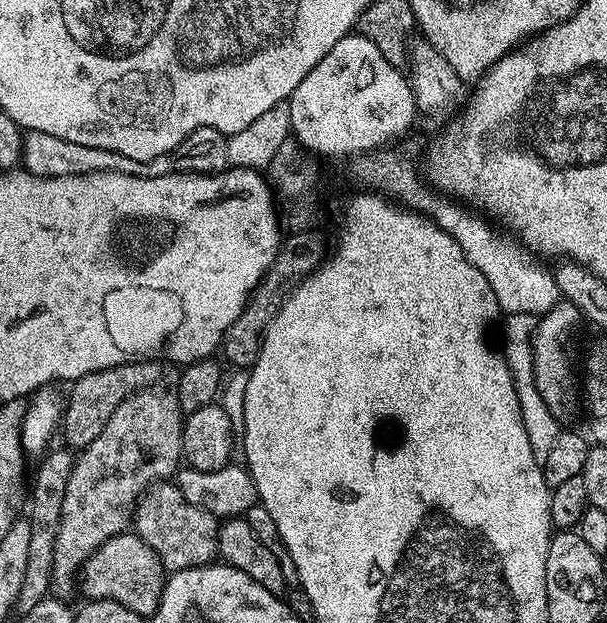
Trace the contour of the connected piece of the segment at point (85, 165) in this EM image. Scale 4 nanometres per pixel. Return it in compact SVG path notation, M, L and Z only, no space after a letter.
M37 130L27 131L23 135L24 148L22 151L23 169L34 176L43 178L57 178L58 176L74 176L75 174L89 174L99 170L117 170L123 174L137 174L143 178L166 176L173 173L174 162L169 155L154 156L149 162L130 160L121 154L106 152L102 148L86 148L86 144L74 144L71 140L61 140L58 136L49 136L46 132Z

